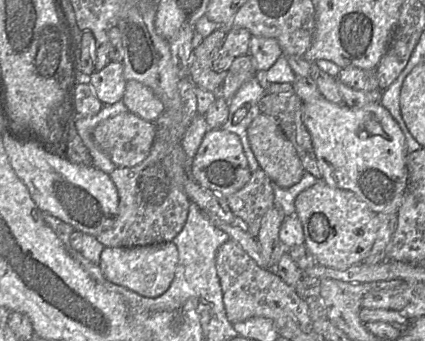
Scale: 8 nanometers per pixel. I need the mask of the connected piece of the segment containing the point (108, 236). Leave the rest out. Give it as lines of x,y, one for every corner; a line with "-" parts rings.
154,140
148,156
141,163
134,167
117,167
109,175
118,191
119,207
113,226
96,236
105,247
136,247
169,242
182,230
188,216
190,199
170,172
168,144

